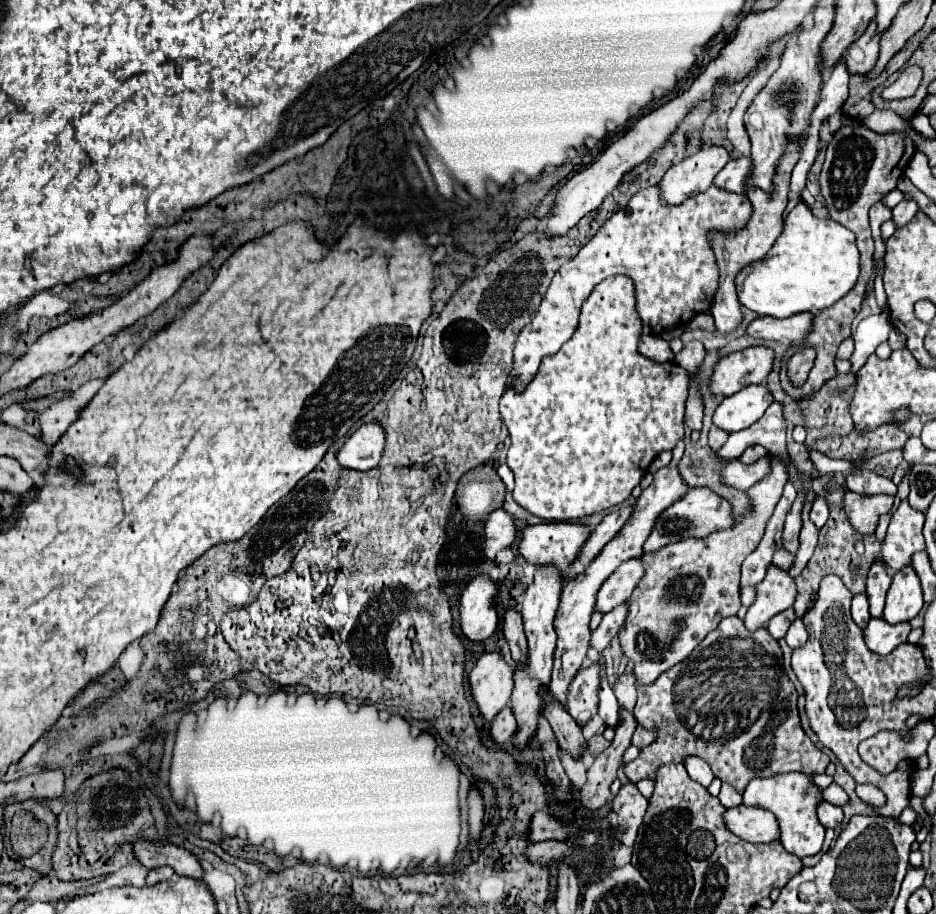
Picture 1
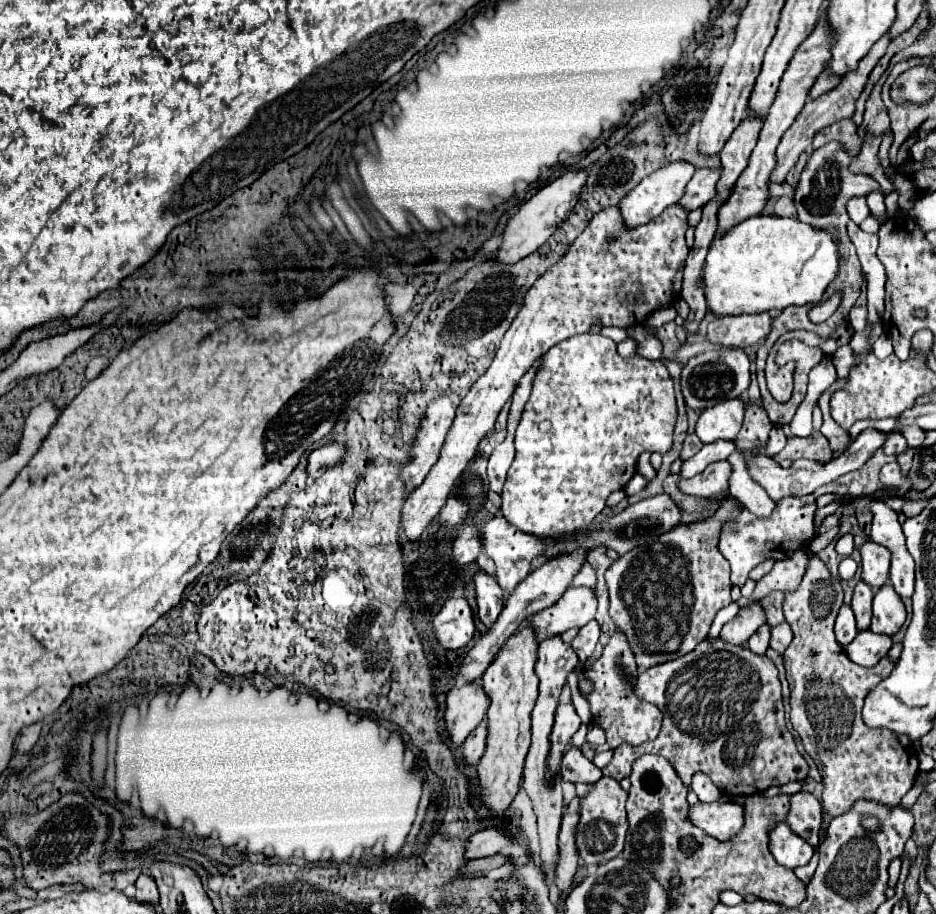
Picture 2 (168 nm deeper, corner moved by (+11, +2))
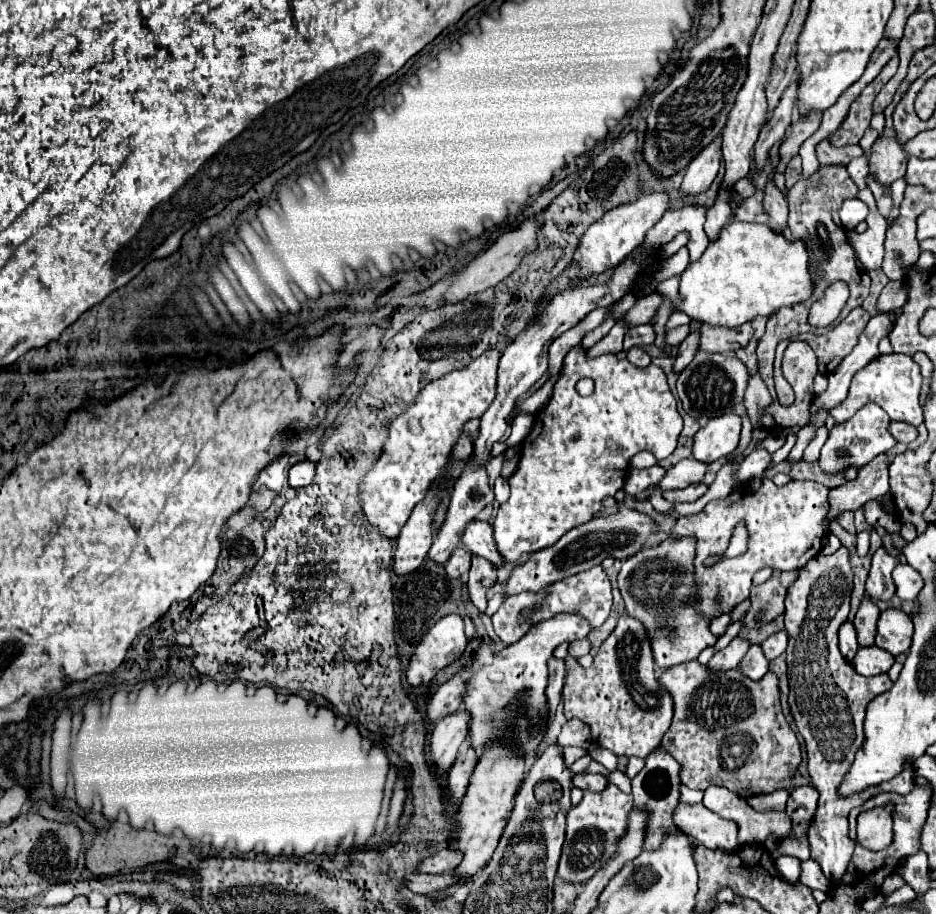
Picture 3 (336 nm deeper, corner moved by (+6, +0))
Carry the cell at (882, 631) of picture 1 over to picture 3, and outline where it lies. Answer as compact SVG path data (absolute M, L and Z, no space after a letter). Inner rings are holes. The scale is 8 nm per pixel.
M875 645L859 647L859 651L853 659L855 671L865 675L865 677L871 677L871 675L877 675L877 673L887 673L893 663L895 663L895 657L889 651L875 647Z

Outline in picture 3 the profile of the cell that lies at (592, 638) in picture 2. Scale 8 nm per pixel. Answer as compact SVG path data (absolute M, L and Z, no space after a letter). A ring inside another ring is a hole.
M587 637L579 639L579 641L573 641L569 645L569 655L571 657L581 657L581 655L587 655L587 653L591 653L591 643L589 643Z

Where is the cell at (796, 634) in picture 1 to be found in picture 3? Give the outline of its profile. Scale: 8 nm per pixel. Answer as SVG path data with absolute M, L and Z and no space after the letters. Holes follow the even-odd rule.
M777 631L777 633L773 633L769 639L765 639L765 641L761 643L765 657L771 661L771 659L779 657L781 653L785 653L785 649L787 649L787 641L789 641L789 637L787 637L785 631Z

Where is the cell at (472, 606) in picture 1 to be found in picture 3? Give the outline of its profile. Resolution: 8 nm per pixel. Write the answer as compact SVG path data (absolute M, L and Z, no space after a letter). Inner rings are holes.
M461 615L441 617L413 651L407 667L407 681L413 687L429 683L439 669L461 657L465 647L465 619Z

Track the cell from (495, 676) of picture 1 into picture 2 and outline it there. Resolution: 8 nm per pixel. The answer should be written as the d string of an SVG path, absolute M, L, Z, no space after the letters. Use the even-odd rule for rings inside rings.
M476 683L448 691L444 723L448 739L454 747L460 747L464 739L478 727L486 715L488 705L490 703L484 689L476 689Z

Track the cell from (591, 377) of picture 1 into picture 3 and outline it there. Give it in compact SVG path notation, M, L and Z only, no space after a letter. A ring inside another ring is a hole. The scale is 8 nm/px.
M583 345L571 347L563 359L559 379L553 385L551 399L535 415L535 423L521 443L519 465L509 477L511 497L499 507L493 523L493 537L497 549L501 555L505 555L505 561L513 563L525 551L539 551L541 547L549 547L557 543L565 531L593 519L601 511L603 499L613 497L623 489L631 457L641 451L651 451L657 459L669 457L677 447L681 427L683 421L677 411L677 401L661 367L635 367L629 363L629 359L619 359L615 353L589 357L589 351ZM583 377L591 377L595 381L595 391L589 397L581 397L575 391L577 381Z

